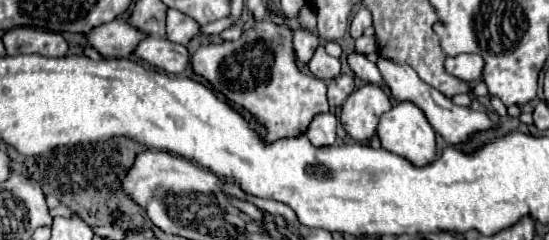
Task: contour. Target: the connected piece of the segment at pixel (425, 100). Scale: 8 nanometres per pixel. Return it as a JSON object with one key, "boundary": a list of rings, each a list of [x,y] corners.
{"boundary":[[[378,55],[376,65],[378,65],[378,69],[380,69],[380,73],[382,73],[382,79],[384,79],[386,87],[390,89],[392,97],[394,97],[396,101],[410,101],[410,103],[418,105],[418,107],[424,111],[428,123],[434,127],[434,131],[436,131],[438,135],[442,135],[446,141],[450,141],[452,145],[456,145],[456,143],[460,143],[460,141],[466,141],[474,131],[482,131],[482,129],[494,127],[494,123],[488,119],[486,113],[480,113],[480,111],[472,111],[472,109],[468,109],[468,107],[458,107],[458,105],[454,105],[454,103],[452,103],[448,97],[444,97],[438,89],[434,89],[434,87],[430,87],[428,83],[424,83],[424,81],[416,75],[416,71],[414,71],[410,65],[398,65],[396,61],[388,61],[386,57],[380,57],[380,55]]]}

